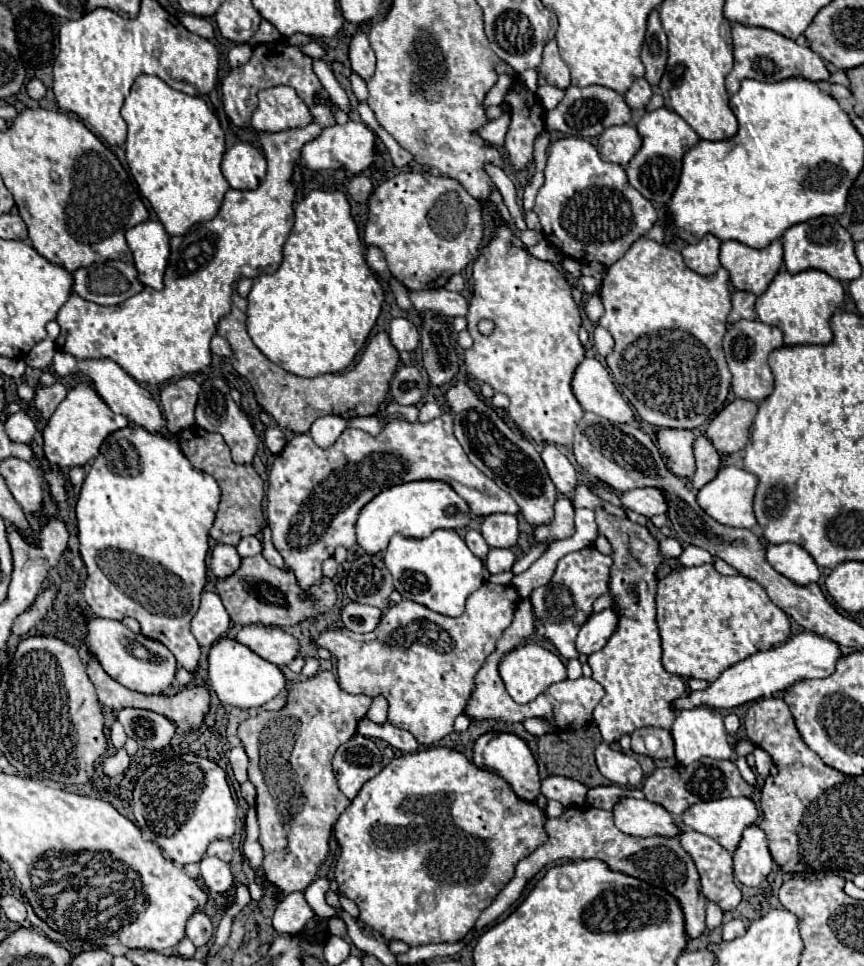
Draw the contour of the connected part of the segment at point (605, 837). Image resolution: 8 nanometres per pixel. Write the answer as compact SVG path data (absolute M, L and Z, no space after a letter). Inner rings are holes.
M587 805L569 807L563 811L561 817L547 819L545 821L545 833L547 833L547 841L517 865L517 873L511 879L511 883L505 885L499 891L497 899L481 913L481 917L477 919L477 925L475 925L479 931L483 927L491 925L497 917L501 917L519 899L523 885L539 869L543 869L547 863L557 861L557 859L569 859L569 861L599 859L599 861L607 863L607 867L611 871L619 871L619 873L625 873L629 877L647 881L653 887L661 887L661 889L669 891L681 903L681 911L685 917L685 935L689 939L697 939L705 931L705 899L701 899L699 875L697 875L693 859L681 847L679 839L625 835L615 827L613 813L603 811L603 809L595 809L595 807L587 807ZM659 863L661 863L661 869L659 869Z

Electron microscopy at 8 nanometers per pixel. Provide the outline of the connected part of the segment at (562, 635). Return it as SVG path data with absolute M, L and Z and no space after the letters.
M587 547L559 559L557 569L547 585L547 589L535 589L531 593L531 605L535 615L535 629L539 635L547 637L565 659L577 659L575 639L583 623L593 613L593 603L597 597L609 591L609 571L613 559L599 553L595 547Z

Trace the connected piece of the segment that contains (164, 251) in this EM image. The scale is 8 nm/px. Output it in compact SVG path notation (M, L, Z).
M145 221L125 233L139 271L139 281L157 291L163 289L163 273L169 259L169 235L159 221Z

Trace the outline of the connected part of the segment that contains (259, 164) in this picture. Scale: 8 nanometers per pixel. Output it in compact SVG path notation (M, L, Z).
M237 143L225 151L221 169L233 189L247 191L255 189L265 179L267 163L257 147L249 143Z

